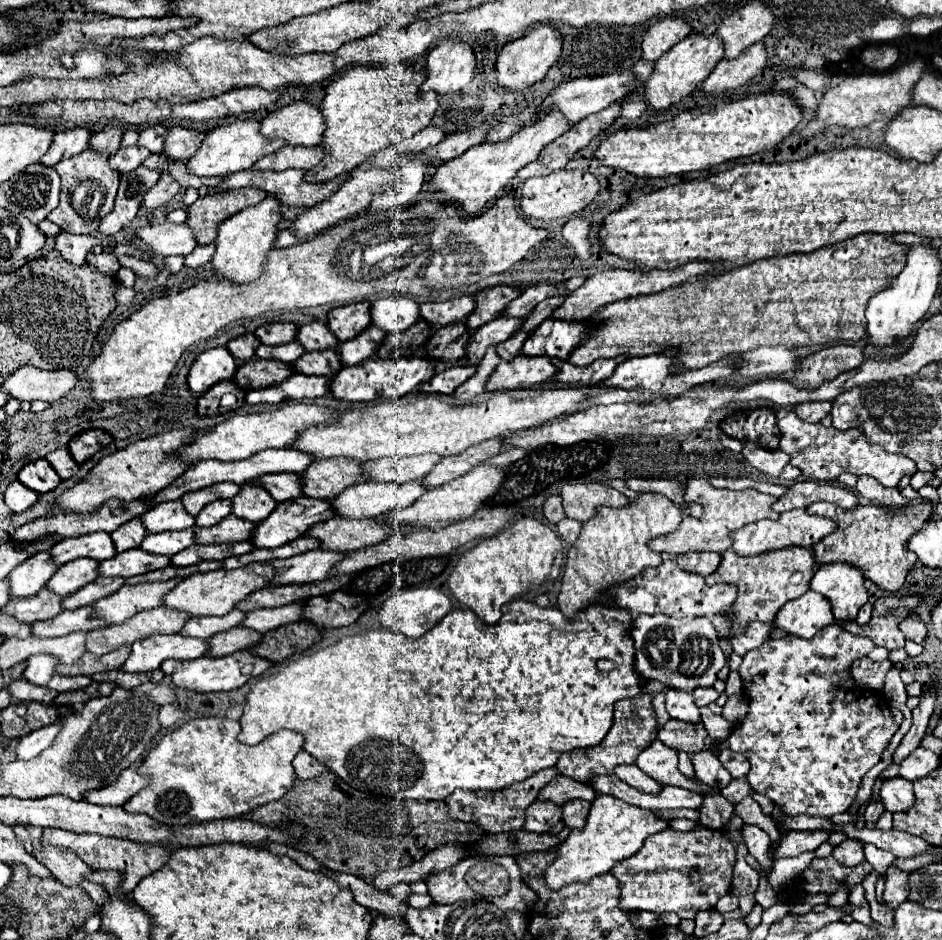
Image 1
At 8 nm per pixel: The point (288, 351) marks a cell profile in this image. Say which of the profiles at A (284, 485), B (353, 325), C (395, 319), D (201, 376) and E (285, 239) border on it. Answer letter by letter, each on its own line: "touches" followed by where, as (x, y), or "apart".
A: apart
B: apart
C: apart
D: apart
E: apart

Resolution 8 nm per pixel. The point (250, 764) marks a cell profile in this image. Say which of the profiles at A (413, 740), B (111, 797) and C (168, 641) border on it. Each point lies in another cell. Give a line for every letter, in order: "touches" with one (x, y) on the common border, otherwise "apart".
A: touches (268, 735)
B: touches (140, 789)
C: apart

